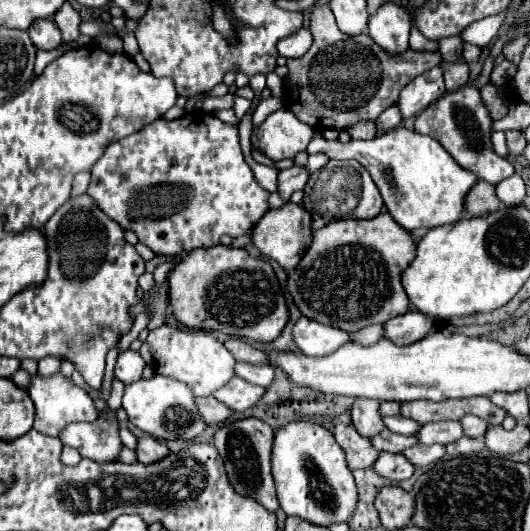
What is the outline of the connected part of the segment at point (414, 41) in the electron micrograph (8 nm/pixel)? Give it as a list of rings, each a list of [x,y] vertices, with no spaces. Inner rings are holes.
[[[411,28],[409,46],[416,51],[437,51],[438,43],[425,38],[417,28]]]

